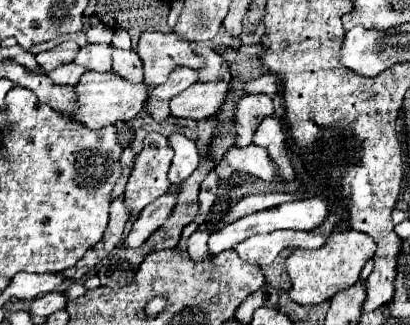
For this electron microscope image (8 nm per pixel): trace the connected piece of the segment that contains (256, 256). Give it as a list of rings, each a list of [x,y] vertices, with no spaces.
[[[273,231],[267,235],[253,235],[237,243],[233,249],[247,263],[265,267],[271,265],[285,247],[321,247],[323,241],[323,235],[313,235],[307,231]]]

